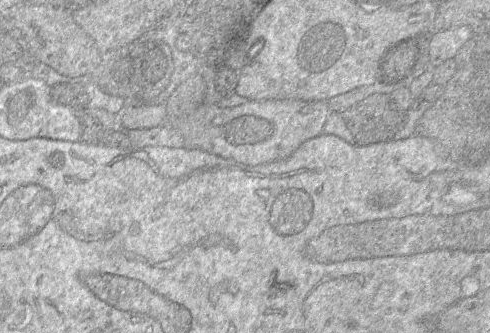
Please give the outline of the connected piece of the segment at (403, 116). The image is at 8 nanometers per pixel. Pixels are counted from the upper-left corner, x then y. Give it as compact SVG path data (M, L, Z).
M374 93L343 112L330 112L322 134L335 135L355 146L365 146L393 139L404 139L415 134L418 120L426 110L411 108L408 111L392 109L388 94Z

